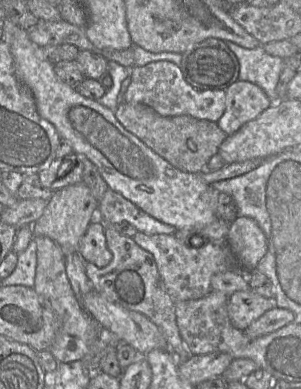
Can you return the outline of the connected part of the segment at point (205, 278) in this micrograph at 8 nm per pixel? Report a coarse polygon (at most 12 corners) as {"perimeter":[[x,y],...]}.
{"perimeter":[[137,232],[175,301],[212,291],[213,275],[241,271],[225,241],[189,248]]}

